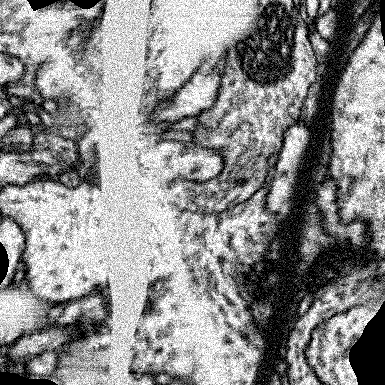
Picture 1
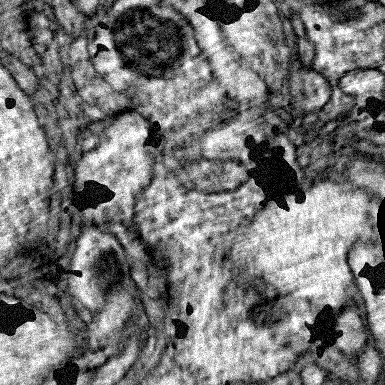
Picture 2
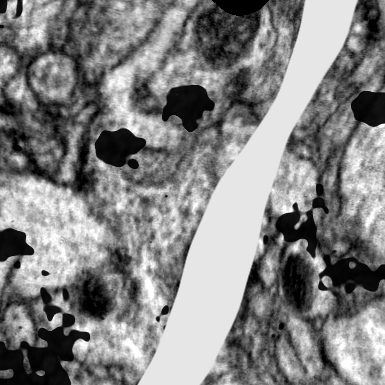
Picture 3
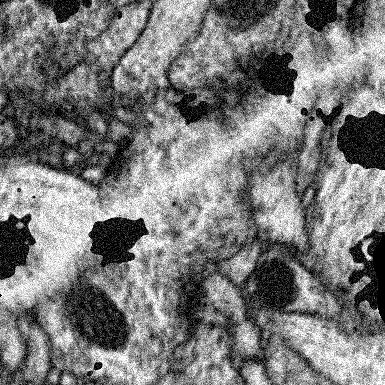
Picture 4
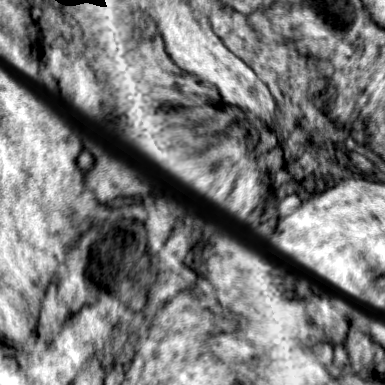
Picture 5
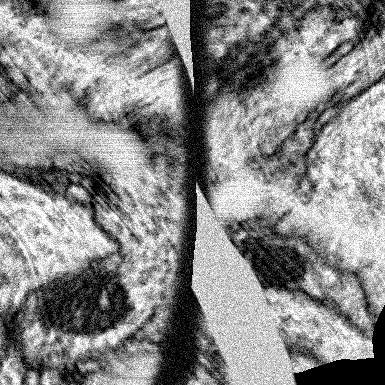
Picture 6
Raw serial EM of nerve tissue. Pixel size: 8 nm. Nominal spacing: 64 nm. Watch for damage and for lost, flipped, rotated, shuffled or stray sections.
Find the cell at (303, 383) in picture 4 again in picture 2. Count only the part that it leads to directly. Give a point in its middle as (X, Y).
(109, 322)

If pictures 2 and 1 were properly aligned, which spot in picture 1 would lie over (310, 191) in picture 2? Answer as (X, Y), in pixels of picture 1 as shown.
(62, 184)

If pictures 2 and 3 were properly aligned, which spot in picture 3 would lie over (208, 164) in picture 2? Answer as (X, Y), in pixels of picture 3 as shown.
(157, 154)

